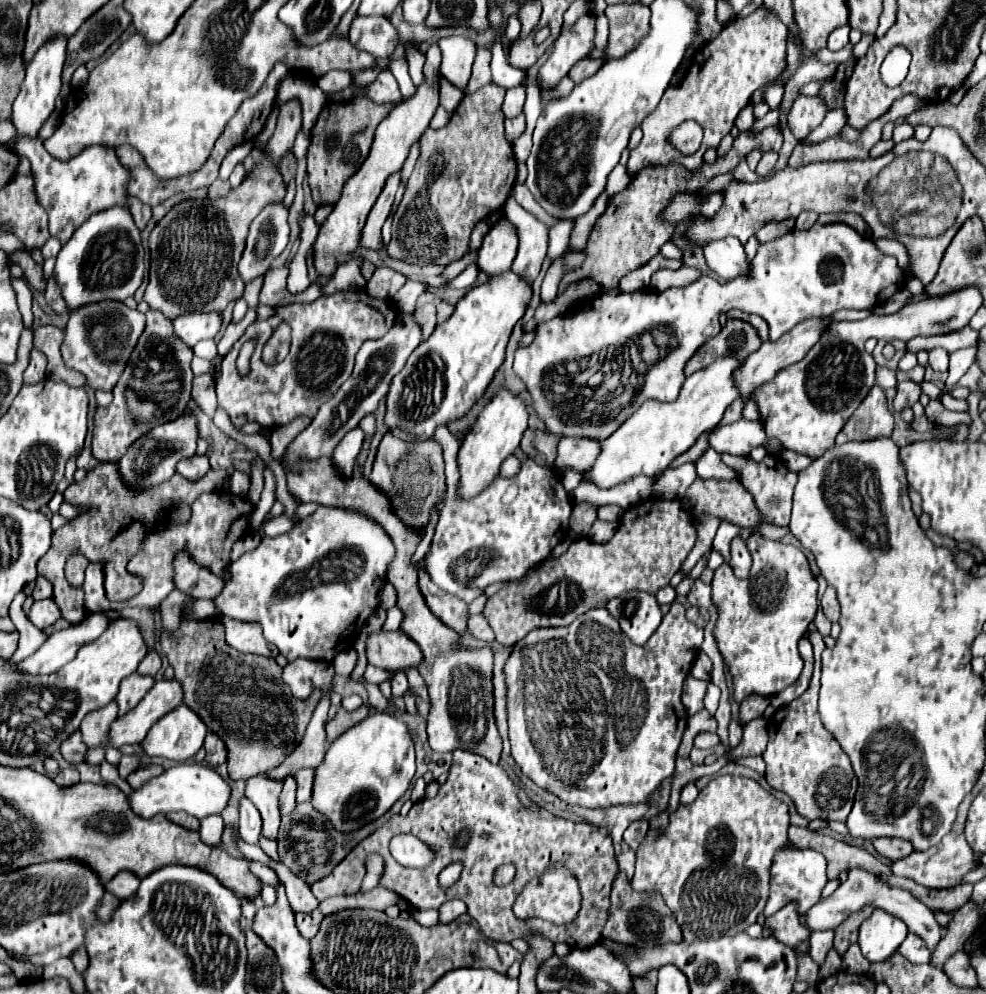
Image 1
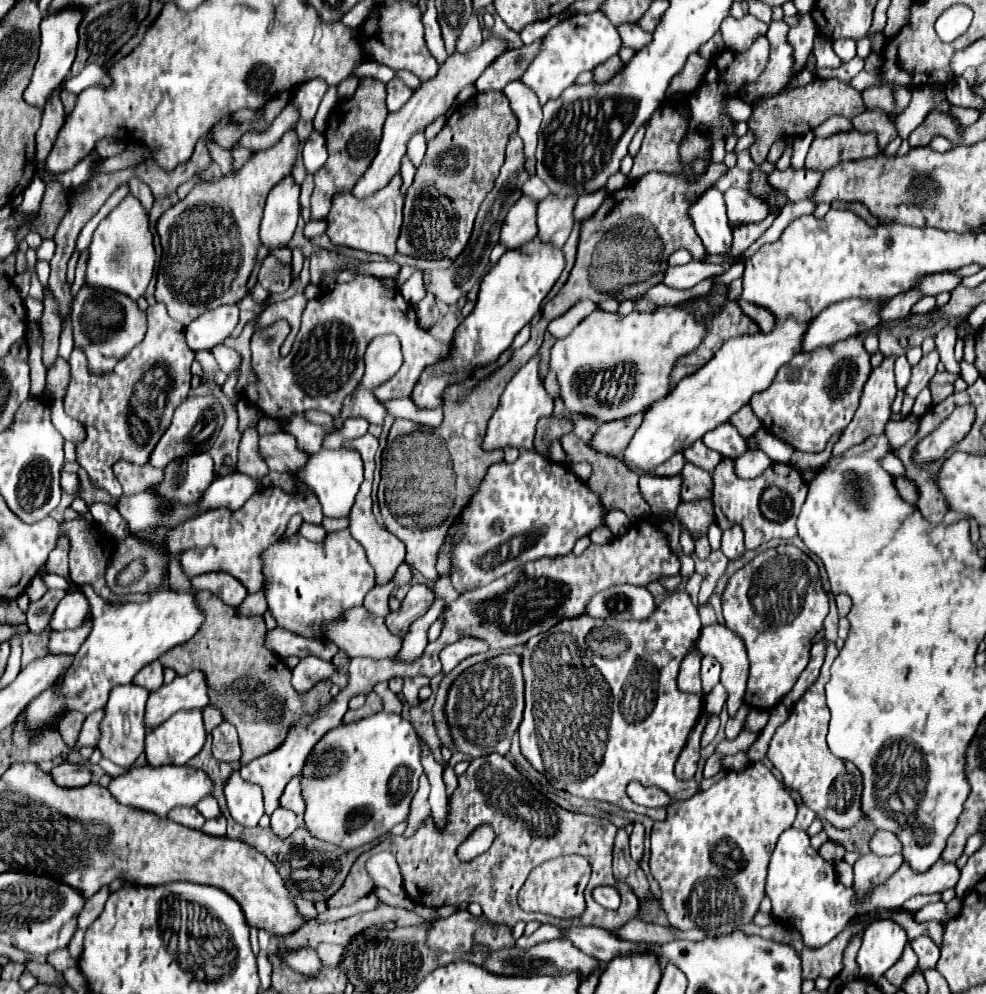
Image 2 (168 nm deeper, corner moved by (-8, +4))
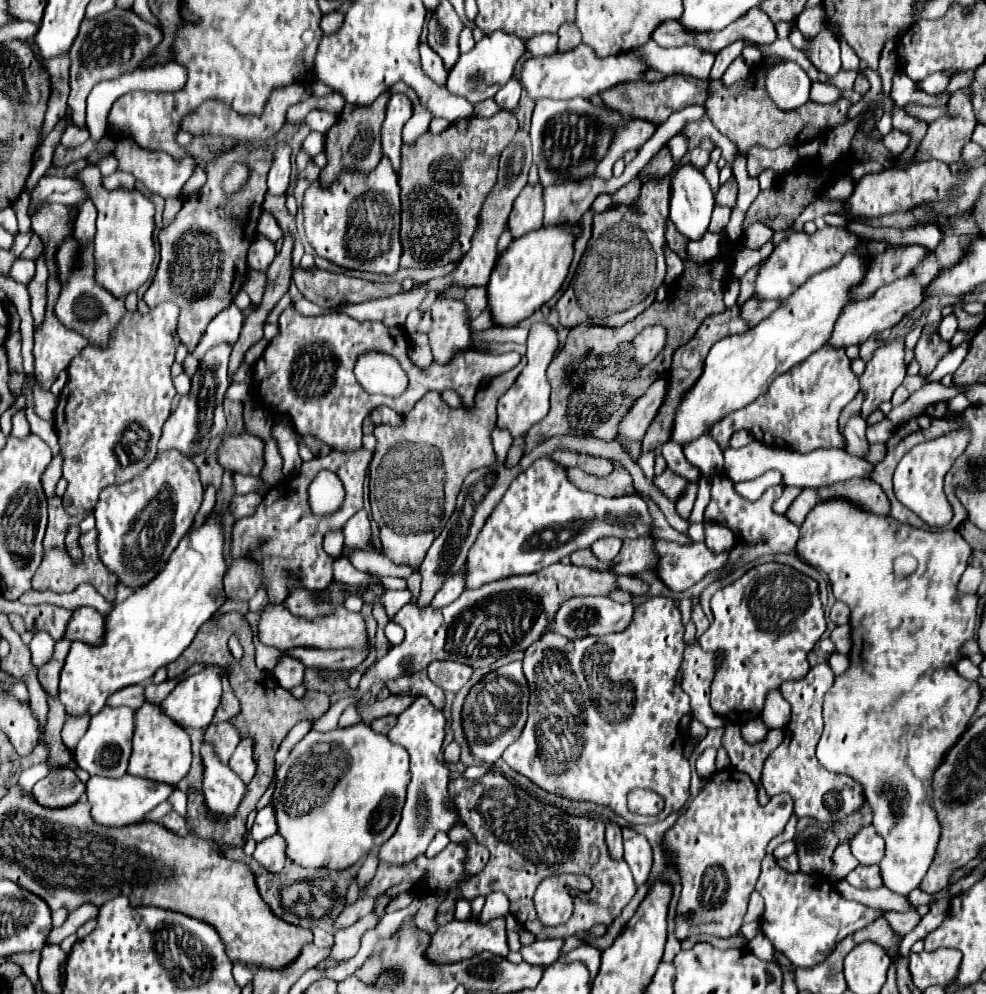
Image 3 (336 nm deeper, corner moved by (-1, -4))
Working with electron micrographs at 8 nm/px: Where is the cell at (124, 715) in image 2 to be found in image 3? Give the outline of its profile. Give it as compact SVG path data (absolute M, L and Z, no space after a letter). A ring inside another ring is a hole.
M106 705L96 717L90 719L86 735L80 739L78 747L72 751L78 765L90 775L104 777L124 777L128 769L128 759L132 751L132 733L134 733L134 709L128 707L110 707Z

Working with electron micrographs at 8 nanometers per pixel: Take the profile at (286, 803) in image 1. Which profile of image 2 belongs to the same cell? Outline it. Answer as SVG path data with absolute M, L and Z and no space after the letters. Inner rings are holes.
M277 807L275 813L271 815L271 831L279 837L279 839L289 839L289 835L293 835L293 831L299 827L297 817L291 815L289 809L285 807Z

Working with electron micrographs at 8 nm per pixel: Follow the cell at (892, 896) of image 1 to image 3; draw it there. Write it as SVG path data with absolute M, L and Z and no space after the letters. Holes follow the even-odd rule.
M858 865L854 871L848 873L846 881L856 889L878 889L882 887L882 875L878 865Z

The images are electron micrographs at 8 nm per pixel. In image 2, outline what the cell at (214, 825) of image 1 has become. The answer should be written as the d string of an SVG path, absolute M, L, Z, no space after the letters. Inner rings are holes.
M213 797L201 799L201 801L195 805L195 809L197 809L205 819L215 819L215 817L219 817L219 815L221 815L219 805L217 805L217 801L215 801Z

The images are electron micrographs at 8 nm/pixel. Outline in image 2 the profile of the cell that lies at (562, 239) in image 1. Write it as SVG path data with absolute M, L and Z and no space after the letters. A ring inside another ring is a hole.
M599 189L593 195L581 195L577 201L577 207L575 207L575 221L583 223L587 217L591 217L601 207L605 197L607 197L605 189Z

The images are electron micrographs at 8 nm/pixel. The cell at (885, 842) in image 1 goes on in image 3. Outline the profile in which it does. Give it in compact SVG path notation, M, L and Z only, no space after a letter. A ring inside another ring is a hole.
M864 827L852 839L852 855L862 865L878 865L884 857L884 839L874 831L874 827Z

